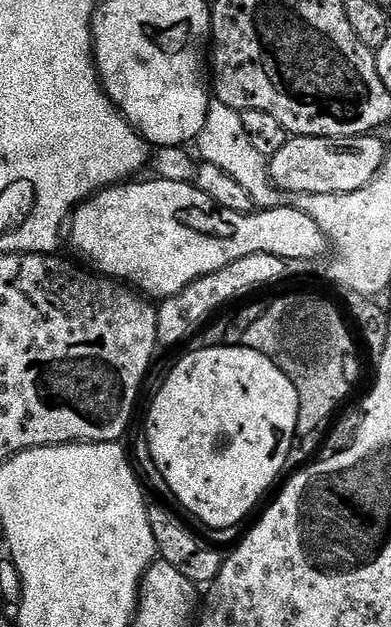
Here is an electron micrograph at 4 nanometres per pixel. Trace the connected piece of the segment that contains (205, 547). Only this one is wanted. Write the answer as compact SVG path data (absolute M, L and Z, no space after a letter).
M145 465L144 468L139 468L138 478L140 486L144 488L144 502L148 504L150 533L154 533L159 558L163 562L174 565L174 569L178 569L178 573L182 573L182 577L186 577L194 584L212 584L218 577L222 565L232 553L233 532L231 530L204 529L199 535L196 532L198 520L180 504L178 497L174 497L170 485L166 485L166 477L162 477L162 473L158 473L151 465Z

